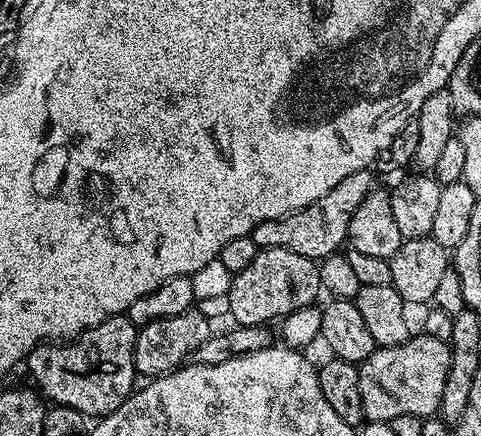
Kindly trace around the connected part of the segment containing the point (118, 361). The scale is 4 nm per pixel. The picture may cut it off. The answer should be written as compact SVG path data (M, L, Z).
M125 313L110 315L101 325L89 328L70 341L37 344L27 353L25 368L44 400L68 406L86 417L102 417L117 410L136 390L136 334L133 321L129 321Z

